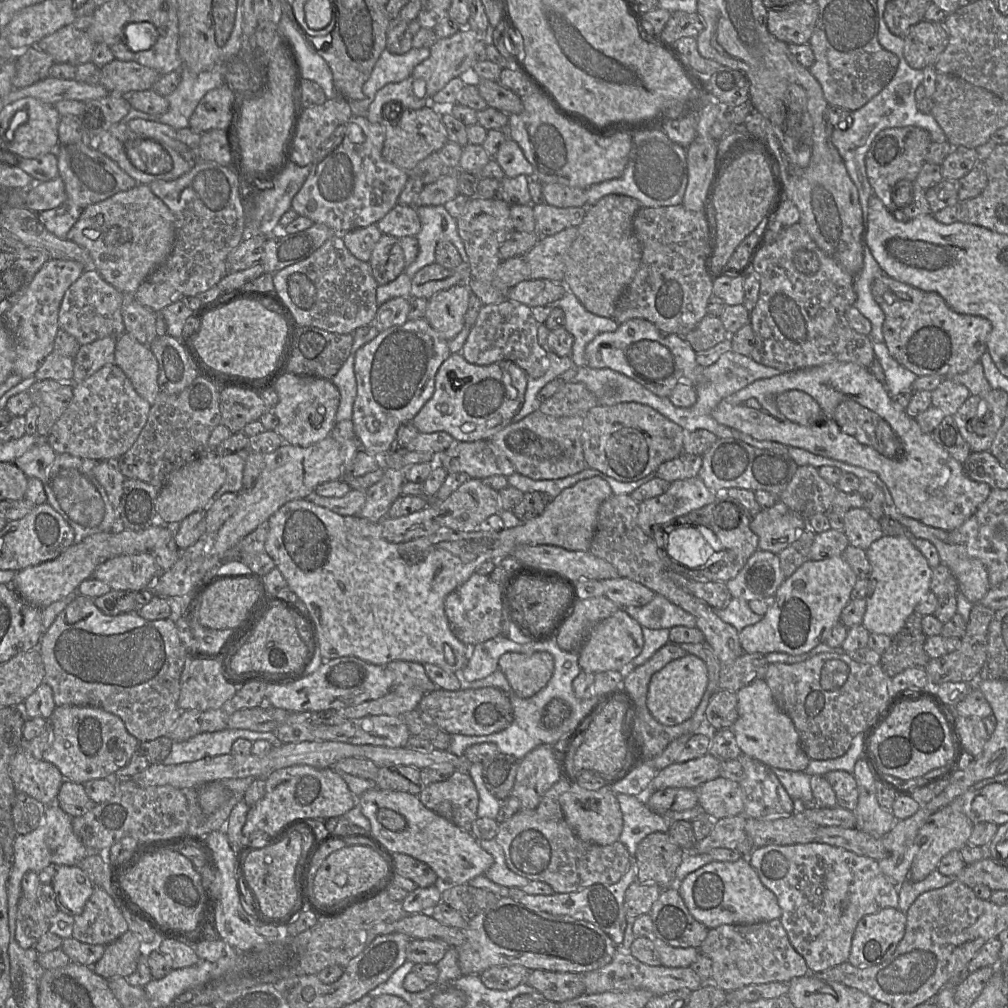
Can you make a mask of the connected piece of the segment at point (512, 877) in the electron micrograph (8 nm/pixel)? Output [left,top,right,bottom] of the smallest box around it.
[478,840,530,888]

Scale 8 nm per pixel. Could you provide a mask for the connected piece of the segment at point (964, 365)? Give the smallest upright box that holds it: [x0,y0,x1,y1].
[871,274,991,379]

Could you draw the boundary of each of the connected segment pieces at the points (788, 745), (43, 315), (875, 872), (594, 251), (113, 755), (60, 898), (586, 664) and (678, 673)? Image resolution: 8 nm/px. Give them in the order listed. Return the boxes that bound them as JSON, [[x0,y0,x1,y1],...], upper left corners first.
[[731,680,810,771],[1,259,85,380],[747,842,899,973],[564,194,642,318],[43,707,141,784],[51,865,95,916],[578,609,644,673],[646,654,708,726]]

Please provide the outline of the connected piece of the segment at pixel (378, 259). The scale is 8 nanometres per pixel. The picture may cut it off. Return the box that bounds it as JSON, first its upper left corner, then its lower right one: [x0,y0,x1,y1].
[368,234,405,285]

